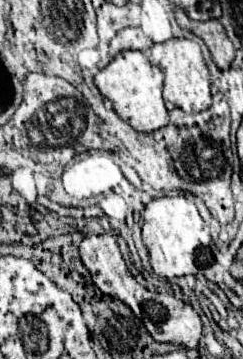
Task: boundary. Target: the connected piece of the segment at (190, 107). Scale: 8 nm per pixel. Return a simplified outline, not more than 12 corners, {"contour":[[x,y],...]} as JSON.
{"contour":[[170,39],[150,49],[164,101],[186,113],[210,107],[200,45]]}

